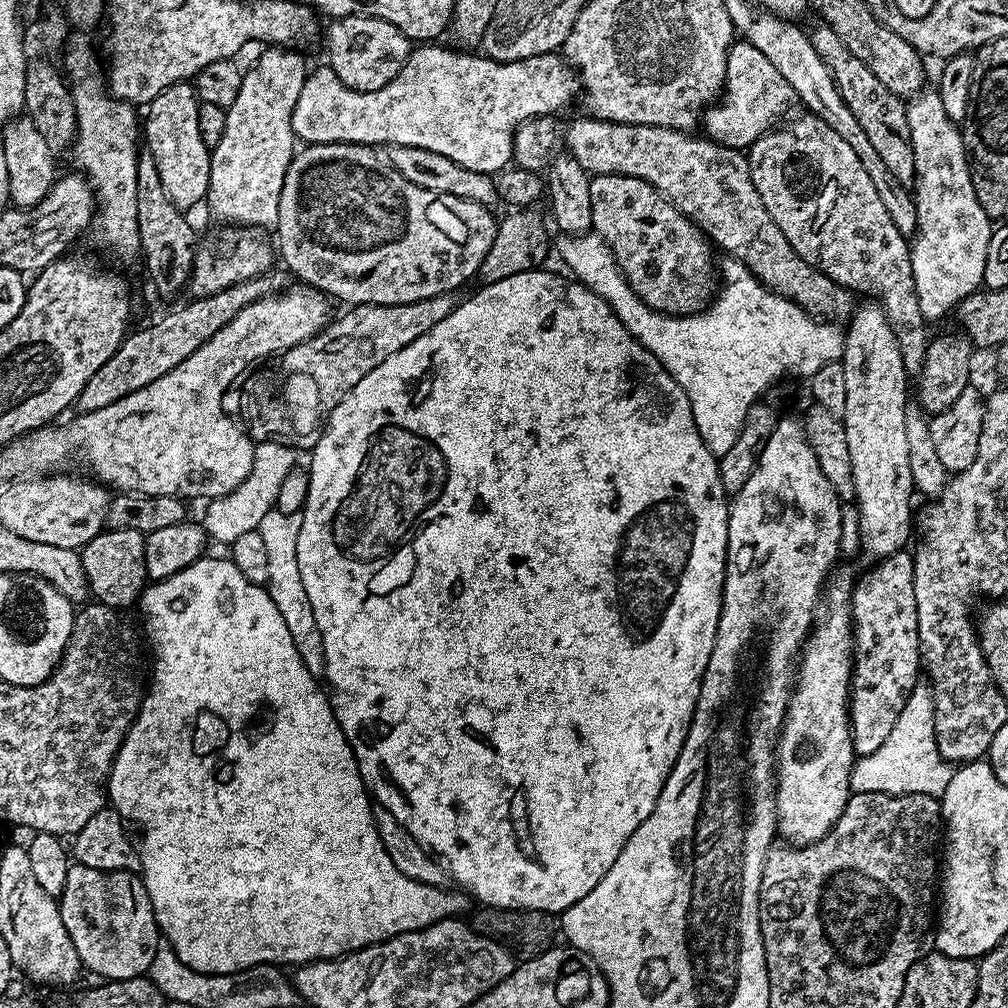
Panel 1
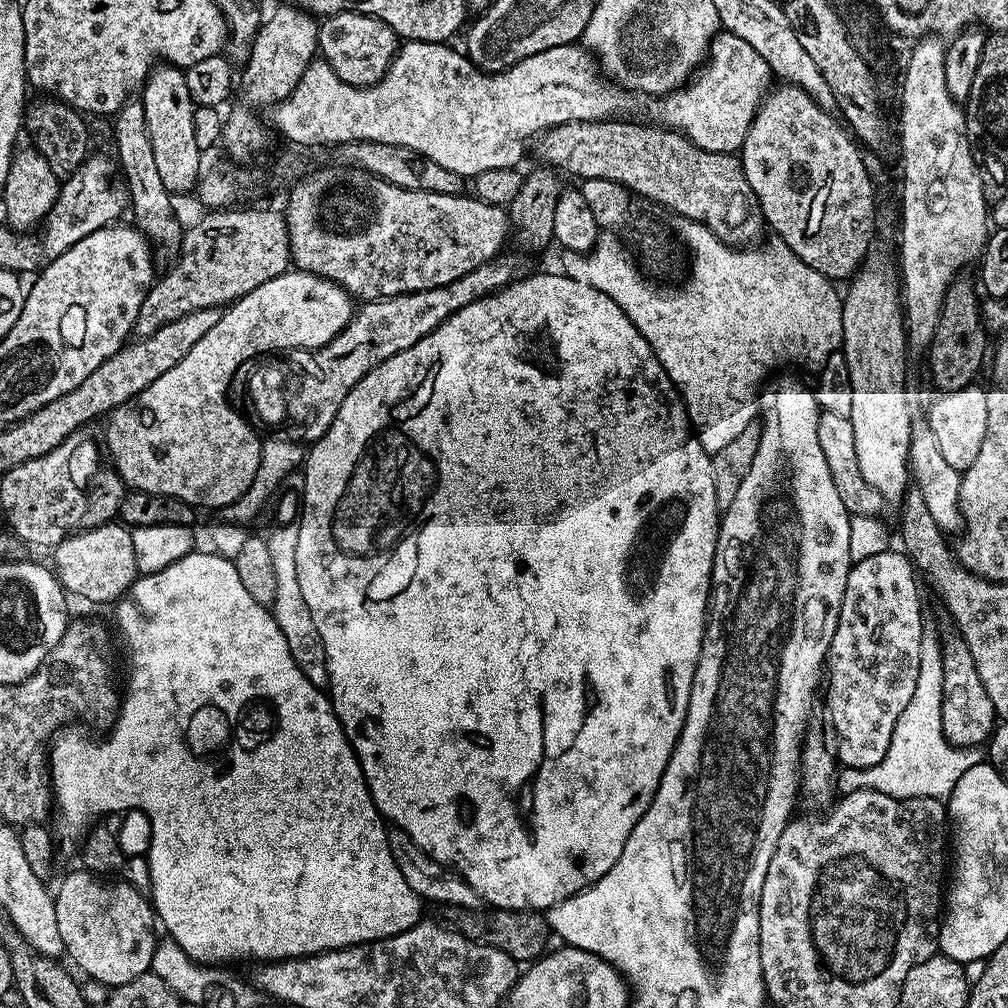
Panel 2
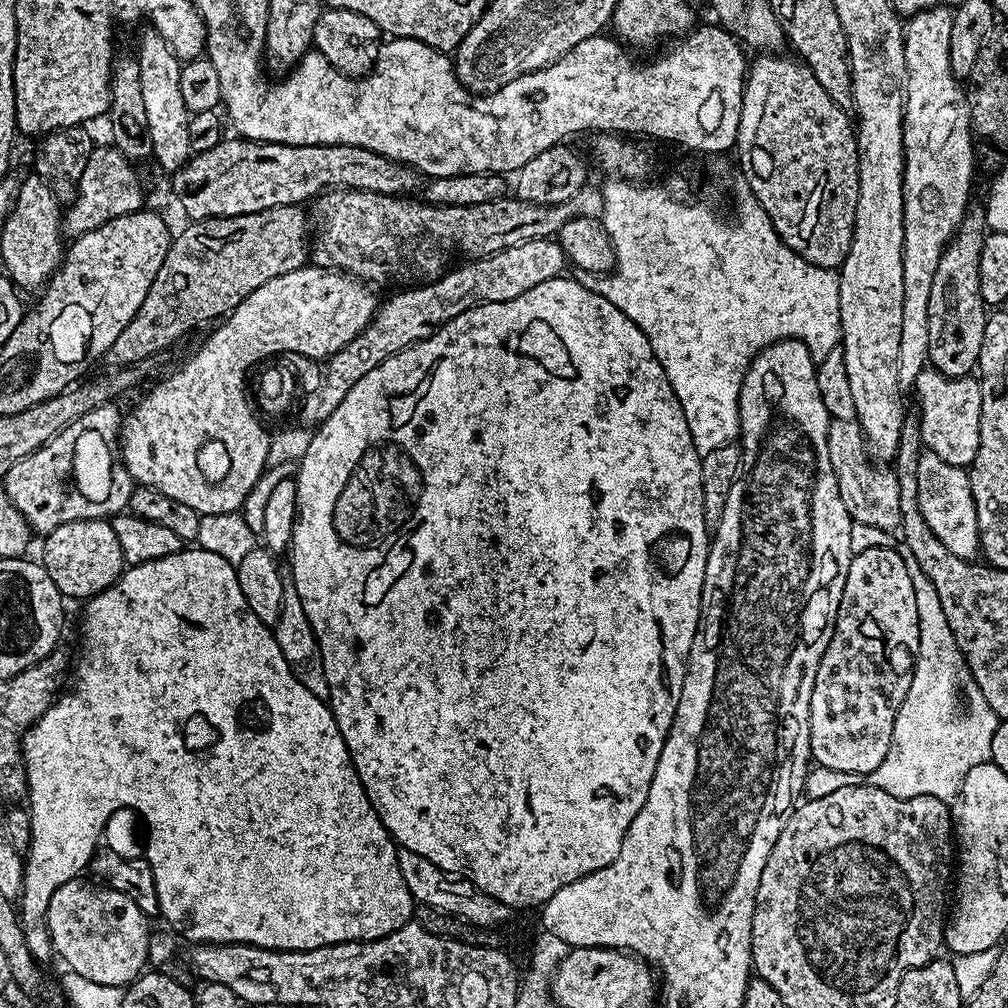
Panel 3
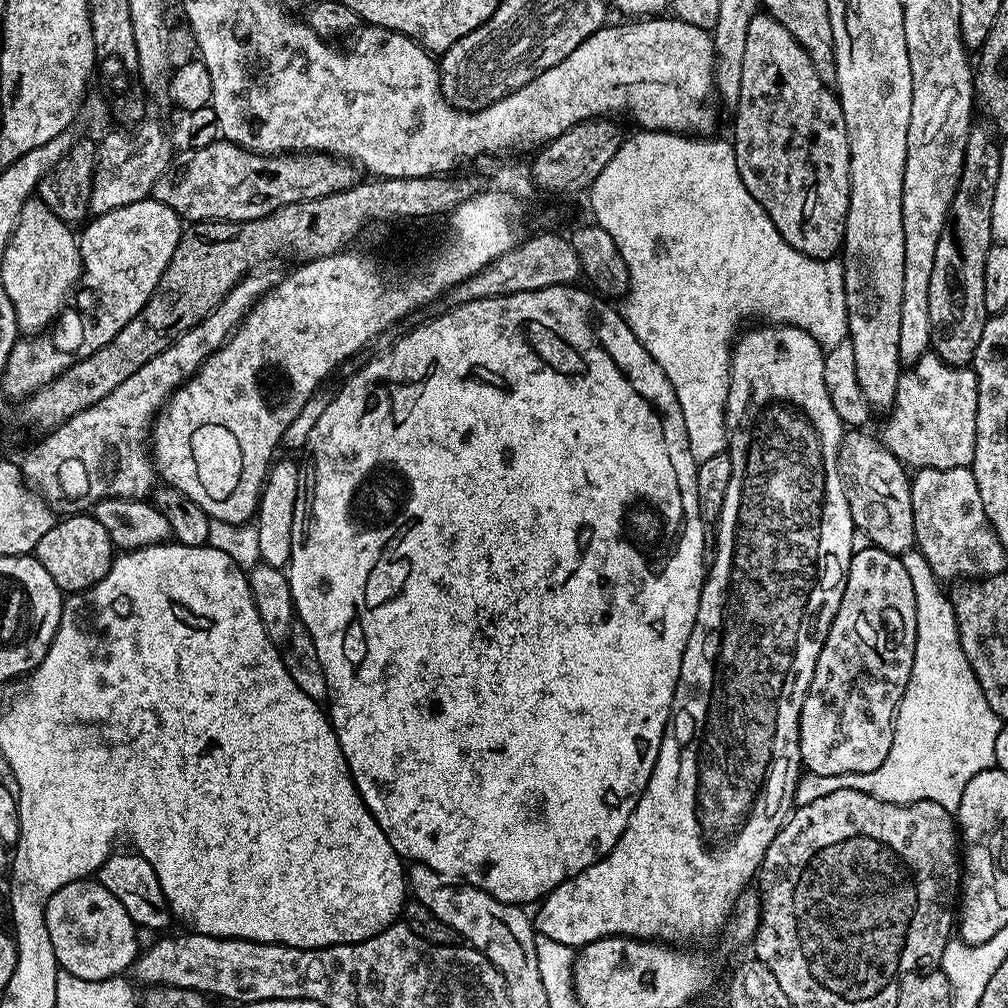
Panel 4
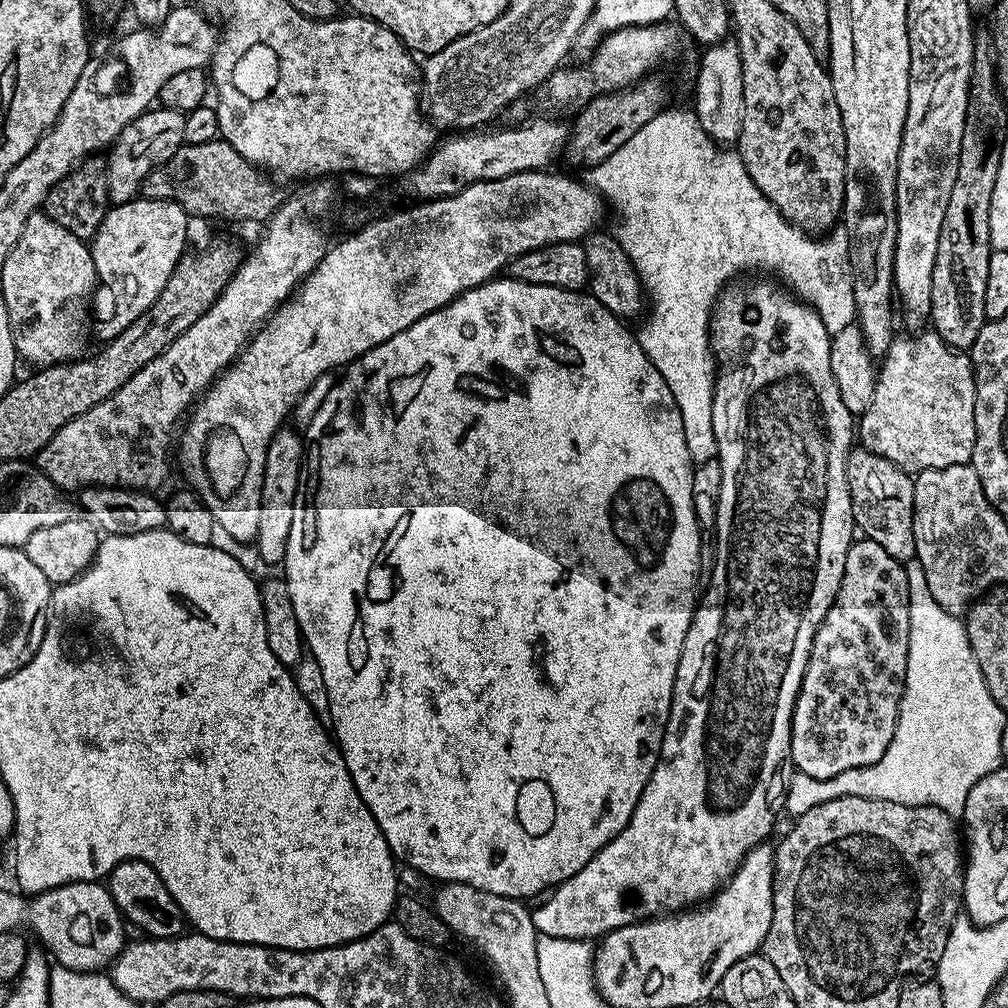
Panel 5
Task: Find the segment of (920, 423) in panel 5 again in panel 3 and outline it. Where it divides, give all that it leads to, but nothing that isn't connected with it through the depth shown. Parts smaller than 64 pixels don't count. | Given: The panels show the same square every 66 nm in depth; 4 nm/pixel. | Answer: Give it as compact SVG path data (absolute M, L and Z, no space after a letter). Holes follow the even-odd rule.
M926 366L918 374L914 396L920 410L923 447L954 467L971 466L980 445L982 390L979 379L971 375L943 376L935 368Z

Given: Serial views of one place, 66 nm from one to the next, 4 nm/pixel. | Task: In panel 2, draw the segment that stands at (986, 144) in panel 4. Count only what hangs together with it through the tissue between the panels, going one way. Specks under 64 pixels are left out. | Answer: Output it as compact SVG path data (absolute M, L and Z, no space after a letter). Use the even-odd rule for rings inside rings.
M953 279L946 290L944 305L940 308L940 316L936 319L936 326L926 349L928 364L932 367L932 380L940 392L962 390L977 379L976 371L986 364L984 347L988 340L984 337L986 329L982 323L982 304L979 299L976 301L977 289L974 284L972 289L970 281L960 279Z

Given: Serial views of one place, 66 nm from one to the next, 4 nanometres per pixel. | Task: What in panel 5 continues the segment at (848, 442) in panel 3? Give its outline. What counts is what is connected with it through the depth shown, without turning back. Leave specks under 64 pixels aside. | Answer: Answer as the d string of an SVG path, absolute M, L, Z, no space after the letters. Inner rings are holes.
M859 446L853 447L848 454L846 462L846 478L848 479L848 493L850 494L850 502L852 503L852 519L855 527L860 528L865 537L874 542L878 542L878 546L882 546L882 550L886 550L886 554L890 554L890 558L907 562L915 557L914 530L912 523L914 522L914 484L913 477L909 473L904 472L900 468L894 466L892 462L874 454L868 448Z

